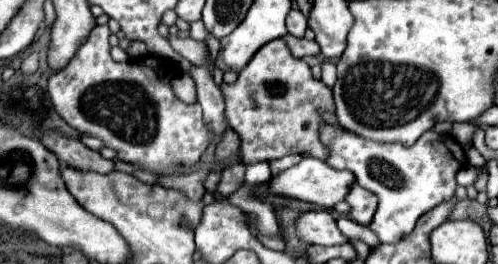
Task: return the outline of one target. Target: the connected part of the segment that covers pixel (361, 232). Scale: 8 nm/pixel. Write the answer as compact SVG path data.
M339 216L339 218L337 218L337 226L339 226L341 234L343 234L349 242L353 242L353 240L363 240L363 242L369 244L369 246L379 244L377 236L369 230L369 226L359 226L359 224L355 224L353 220L349 220L347 216Z

